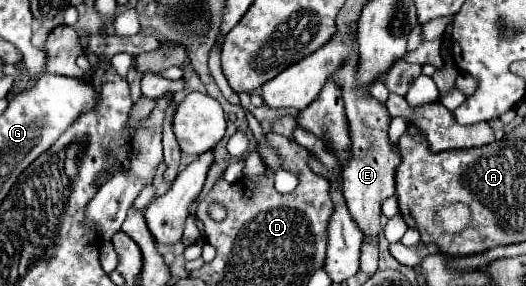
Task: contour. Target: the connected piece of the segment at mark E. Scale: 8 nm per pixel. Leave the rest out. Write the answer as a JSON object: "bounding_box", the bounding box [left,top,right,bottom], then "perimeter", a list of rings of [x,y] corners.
{"bounding_box":[333,51,401,237],"perimeter":[[[357,51],[347,59],[347,63],[333,73],[333,79],[339,81],[345,99],[345,113],[349,119],[349,139],[351,139],[351,159],[347,159],[347,167],[343,169],[343,195],[347,199],[347,207],[351,217],[357,221],[365,237],[379,235],[379,215],[381,215],[381,201],[395,193],[395,167],[399,167],[401,153],[399,147],[389,141],[389,123],[391,115],[383,109],[377,99],[355,91],[355,63]]]}

